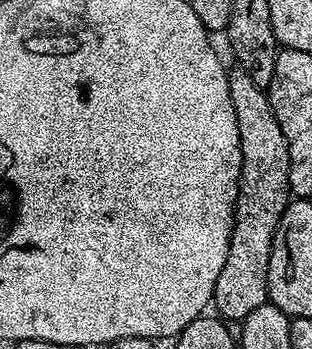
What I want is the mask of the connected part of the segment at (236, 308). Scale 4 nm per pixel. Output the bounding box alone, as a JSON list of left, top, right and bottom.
[212,65,290,320]

